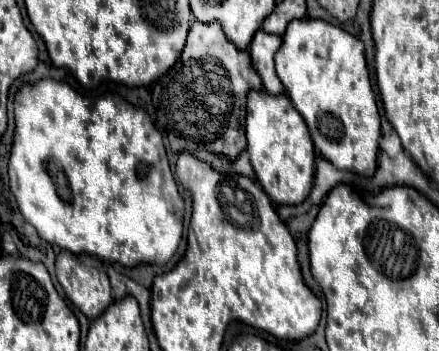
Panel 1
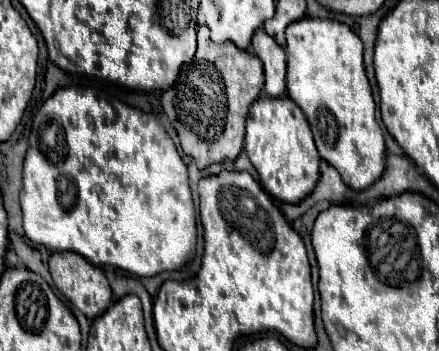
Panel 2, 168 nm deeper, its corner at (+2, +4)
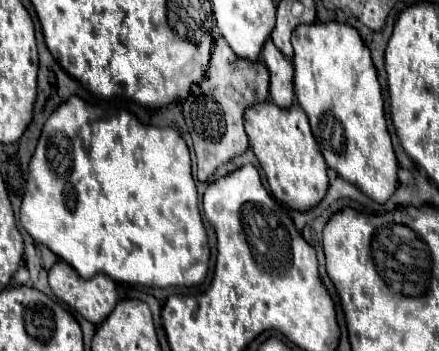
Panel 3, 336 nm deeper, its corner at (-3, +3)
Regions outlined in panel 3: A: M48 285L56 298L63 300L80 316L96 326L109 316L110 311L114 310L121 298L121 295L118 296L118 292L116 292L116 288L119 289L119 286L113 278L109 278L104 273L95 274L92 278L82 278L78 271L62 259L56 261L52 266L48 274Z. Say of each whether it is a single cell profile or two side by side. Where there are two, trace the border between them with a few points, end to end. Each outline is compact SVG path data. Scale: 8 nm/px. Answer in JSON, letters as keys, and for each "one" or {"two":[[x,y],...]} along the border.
{"A":"one"}

